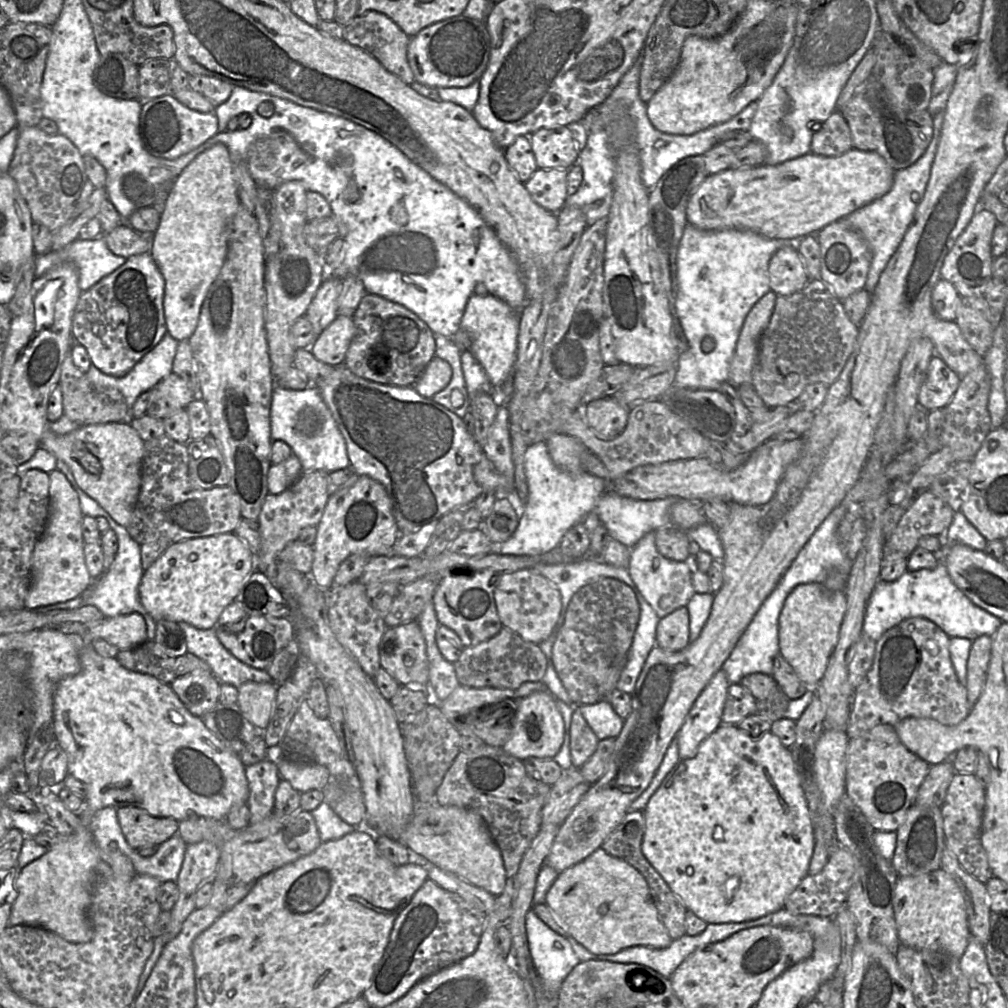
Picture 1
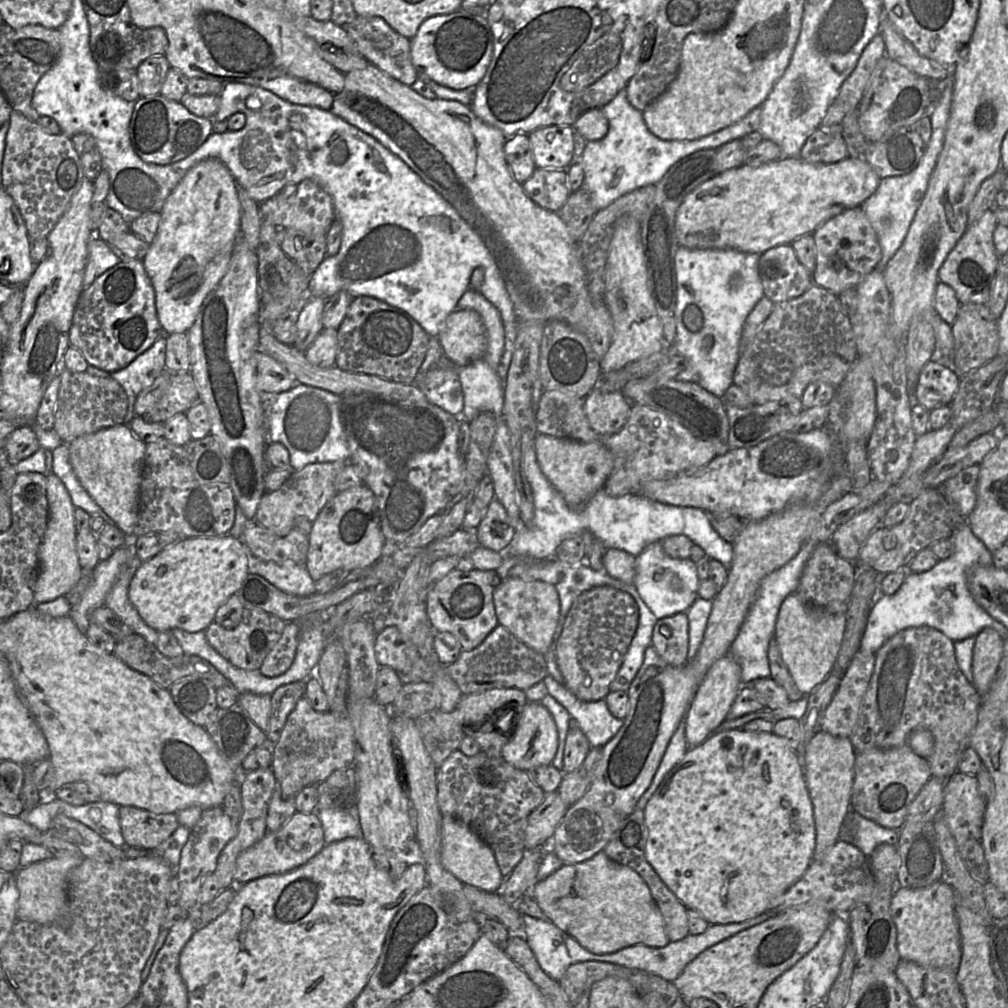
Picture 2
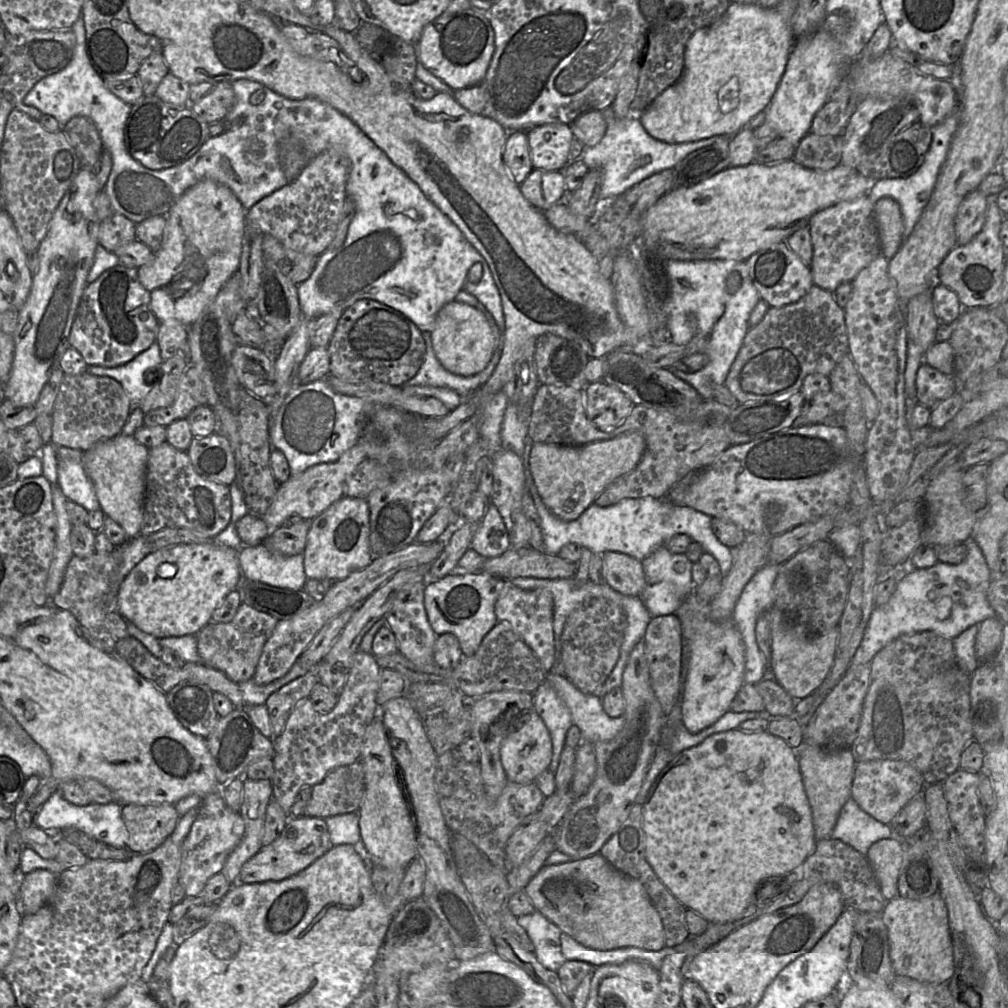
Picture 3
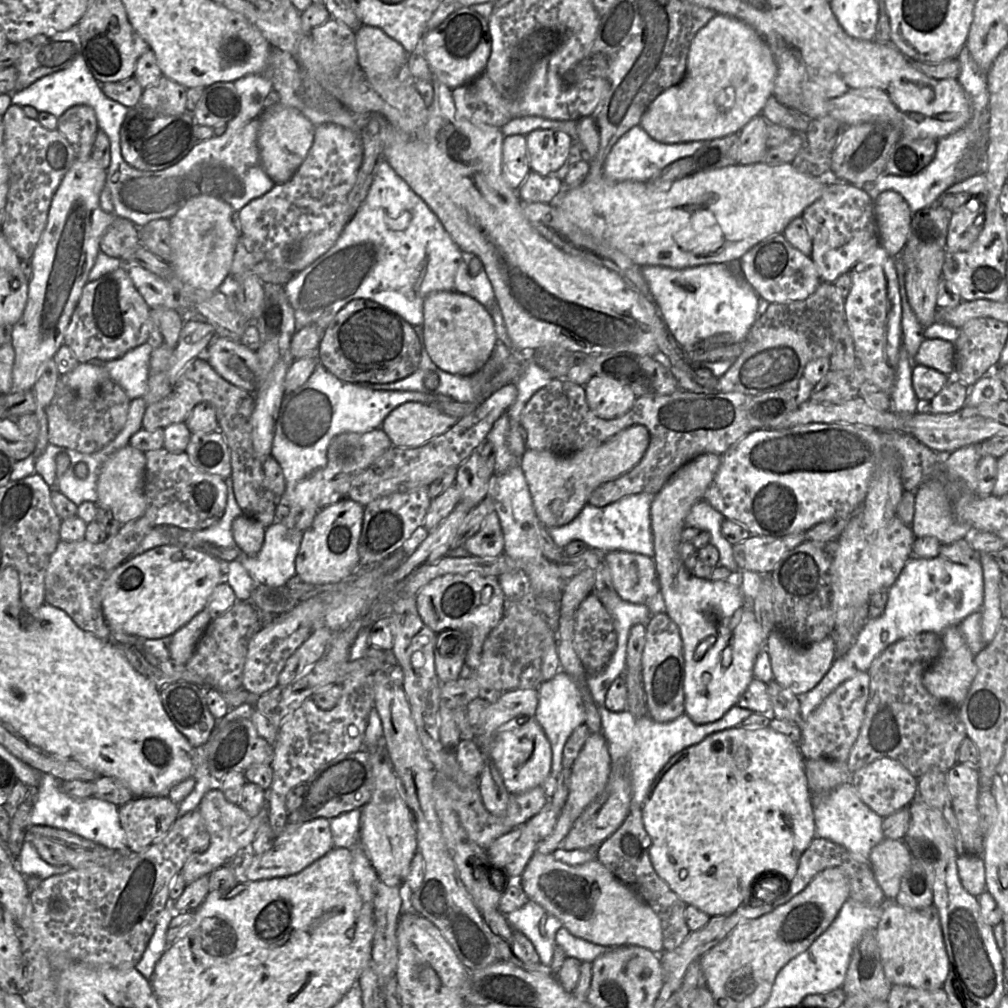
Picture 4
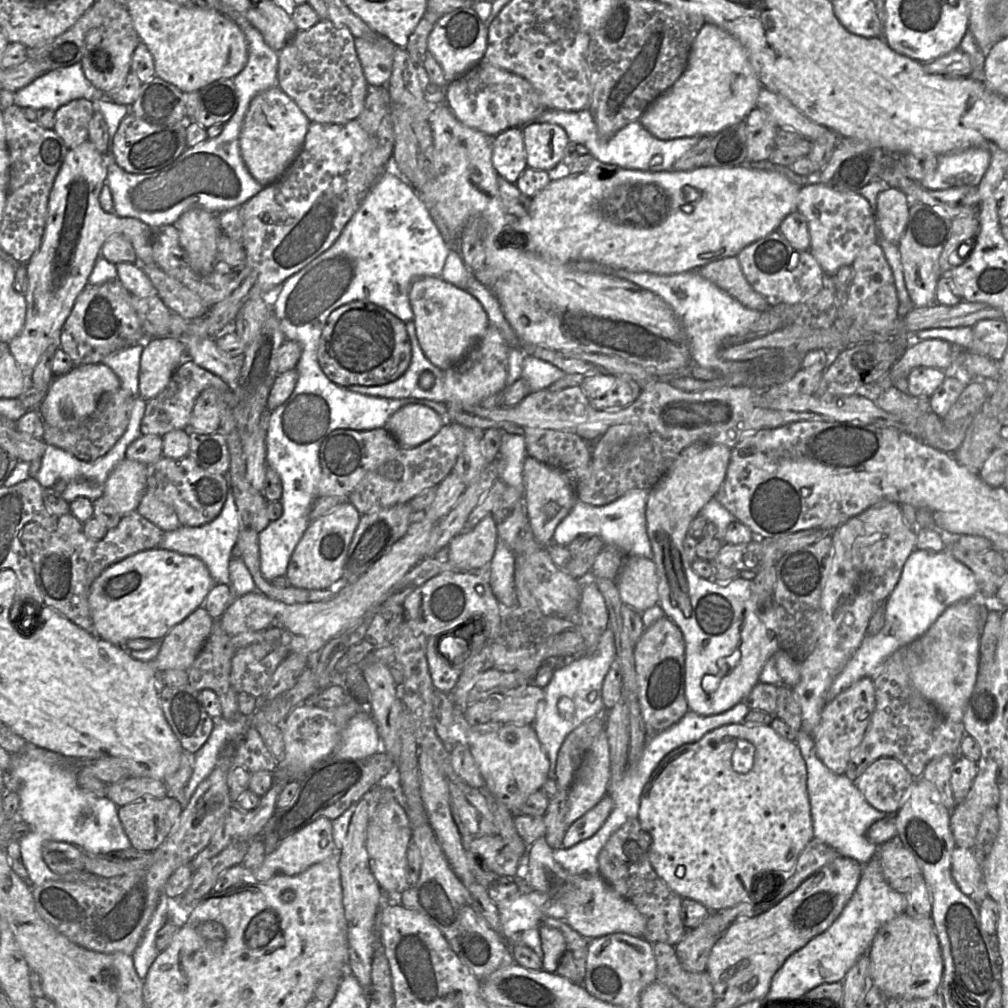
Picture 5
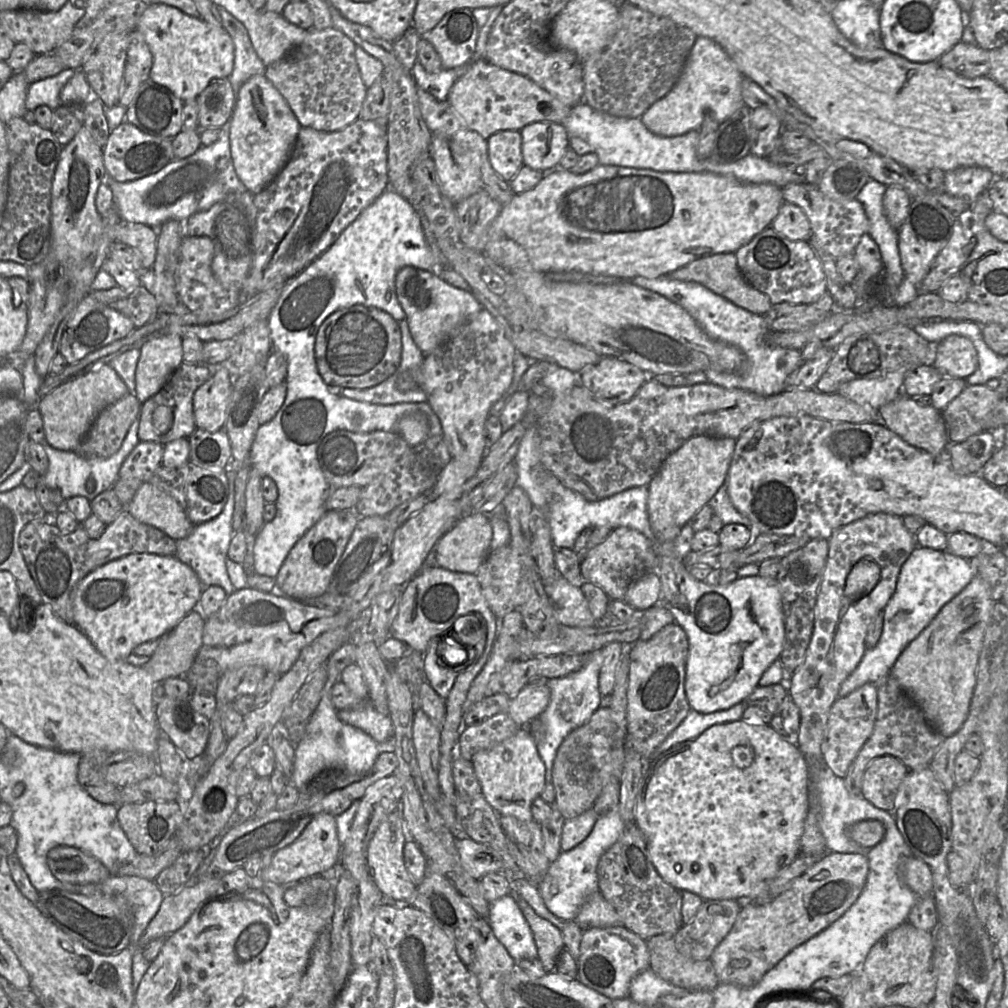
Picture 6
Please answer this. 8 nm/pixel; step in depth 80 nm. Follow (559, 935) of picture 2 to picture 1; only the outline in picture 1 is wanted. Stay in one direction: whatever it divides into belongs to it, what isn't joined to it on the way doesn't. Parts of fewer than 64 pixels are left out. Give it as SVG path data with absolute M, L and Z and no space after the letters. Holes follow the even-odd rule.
M531 909L526 915L526 932L535 968L548 987L558 993L562 983L580 963L569 941L553 931Z

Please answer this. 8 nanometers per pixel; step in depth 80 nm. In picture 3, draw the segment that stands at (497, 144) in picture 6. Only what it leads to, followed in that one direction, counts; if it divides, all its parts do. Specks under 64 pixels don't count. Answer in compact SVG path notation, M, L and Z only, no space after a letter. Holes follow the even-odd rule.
M526 131L508 132L502 158L512 179L521 185L534 169Z

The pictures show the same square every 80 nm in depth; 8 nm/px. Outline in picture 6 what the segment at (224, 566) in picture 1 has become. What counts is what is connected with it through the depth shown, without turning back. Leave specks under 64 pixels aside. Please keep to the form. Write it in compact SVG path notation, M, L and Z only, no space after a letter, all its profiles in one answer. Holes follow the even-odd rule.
M133 553L84 577L75 589L74 625L110 661L125 661L136 646L162 638L191 611L203 593L196 572L176 556Z

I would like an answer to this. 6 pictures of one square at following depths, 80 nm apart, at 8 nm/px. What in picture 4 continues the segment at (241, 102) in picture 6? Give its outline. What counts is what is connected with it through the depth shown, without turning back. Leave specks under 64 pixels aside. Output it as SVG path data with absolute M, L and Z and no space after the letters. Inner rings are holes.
M277 104L262 112L257 137L260 162L275 184L289 181L304 162L313 144L314 128L310 120L293 107Z

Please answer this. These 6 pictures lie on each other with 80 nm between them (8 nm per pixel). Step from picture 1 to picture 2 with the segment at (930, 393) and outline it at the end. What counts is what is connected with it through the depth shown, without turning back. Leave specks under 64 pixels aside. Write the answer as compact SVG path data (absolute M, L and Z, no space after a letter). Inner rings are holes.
M931 360L922 368L915 388L914 401L927 411L949 405L960 384L960 374L951 366Z

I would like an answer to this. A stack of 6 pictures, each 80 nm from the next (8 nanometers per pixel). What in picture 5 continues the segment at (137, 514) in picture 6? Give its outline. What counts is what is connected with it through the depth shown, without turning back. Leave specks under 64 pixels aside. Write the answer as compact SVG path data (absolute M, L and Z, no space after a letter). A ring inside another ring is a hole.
M145 491L136 512L165 531L174 531L181 527L174 509L159 500L149 491Z

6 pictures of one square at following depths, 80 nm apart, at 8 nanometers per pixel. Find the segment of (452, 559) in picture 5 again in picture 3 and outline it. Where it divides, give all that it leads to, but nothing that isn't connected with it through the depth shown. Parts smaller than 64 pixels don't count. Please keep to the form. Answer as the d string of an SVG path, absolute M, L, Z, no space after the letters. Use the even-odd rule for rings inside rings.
M494 504L487 506L470 548L485 558L503 554L511 547L505 523Z

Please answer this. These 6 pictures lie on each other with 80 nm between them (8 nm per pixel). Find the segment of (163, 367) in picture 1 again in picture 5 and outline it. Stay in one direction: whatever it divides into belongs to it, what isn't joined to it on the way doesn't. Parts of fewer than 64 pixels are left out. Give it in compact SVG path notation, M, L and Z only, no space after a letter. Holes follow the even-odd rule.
M135 344L102 360L119 378L120 388L126 390L135 398L139 396L139 371L140 360L144 350L142 344Z

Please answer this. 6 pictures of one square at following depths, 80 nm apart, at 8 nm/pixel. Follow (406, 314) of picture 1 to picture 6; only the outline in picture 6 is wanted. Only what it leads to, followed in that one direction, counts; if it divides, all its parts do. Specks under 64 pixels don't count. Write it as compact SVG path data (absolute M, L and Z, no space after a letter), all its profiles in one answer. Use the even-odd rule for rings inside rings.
M356 305L338 310L329 315L318 329L314 353L318 373L328 387L373 387L399 368L402 353L399 322L374 307Z

